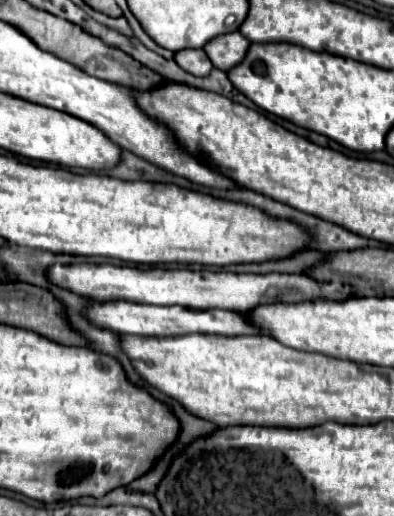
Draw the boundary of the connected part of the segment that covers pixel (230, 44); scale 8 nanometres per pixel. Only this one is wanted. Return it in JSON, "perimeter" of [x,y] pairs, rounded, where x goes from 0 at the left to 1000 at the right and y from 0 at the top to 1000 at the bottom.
{"perimeter":[[[586,62],[586,66],[561,66],[556,74],[541,74],[536,81],[525,81],[525,89],[515,97],[525,101],[525,109],[546,132],[576,140],[622,112],[632,85],[637,81],[627,74],[617,74],[617,66]]]}

